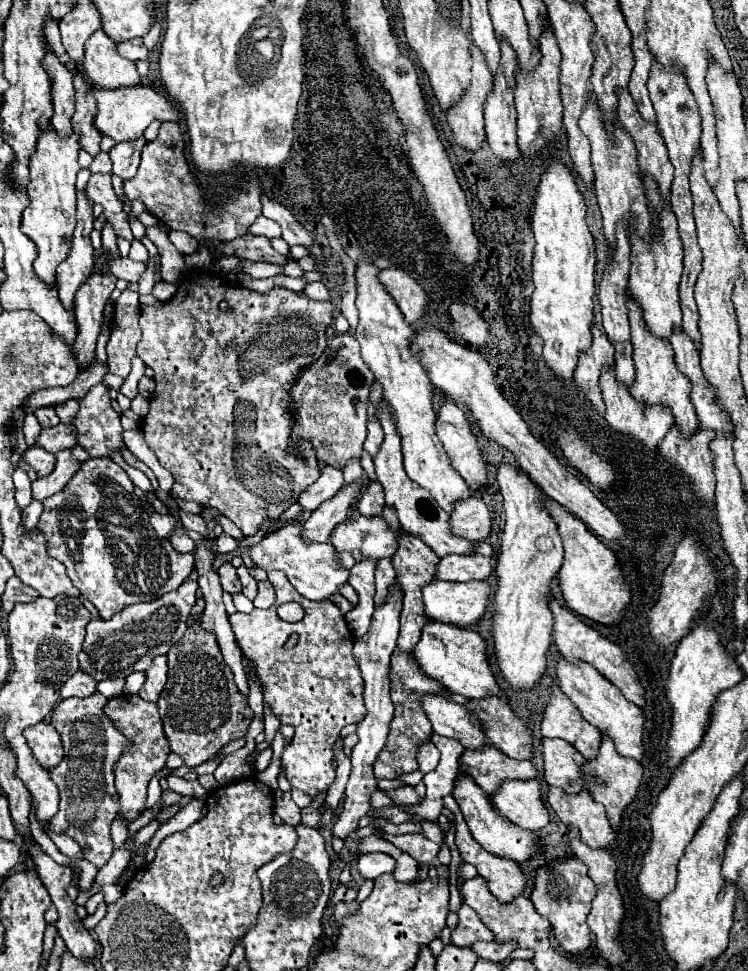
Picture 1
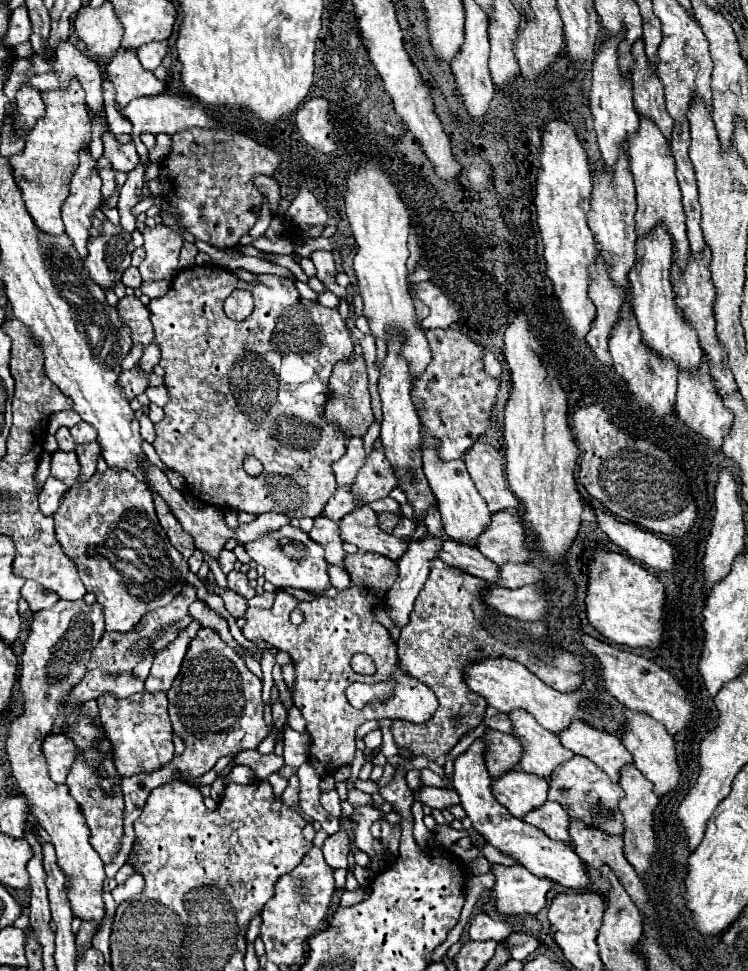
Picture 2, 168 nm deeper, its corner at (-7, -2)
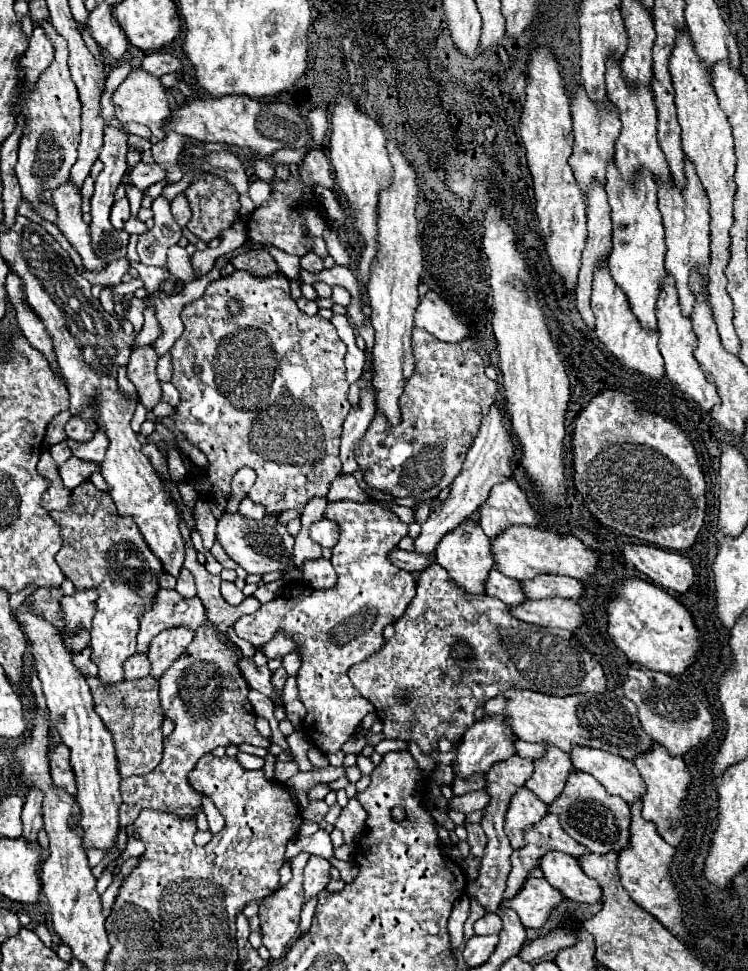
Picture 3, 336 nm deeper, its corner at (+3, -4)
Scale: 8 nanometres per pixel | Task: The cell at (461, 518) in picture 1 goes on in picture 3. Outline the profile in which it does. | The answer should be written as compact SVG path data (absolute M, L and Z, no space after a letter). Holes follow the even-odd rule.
M510 525L502 533L492 539L492 555L494 567L504 573L506 577L514 577L518 581L532 579L540 573L556 573L556 575L570 575L576 579L586 579L598 561L598 555L586 547L580 539L572 535L556 535L540 527L528 525Z

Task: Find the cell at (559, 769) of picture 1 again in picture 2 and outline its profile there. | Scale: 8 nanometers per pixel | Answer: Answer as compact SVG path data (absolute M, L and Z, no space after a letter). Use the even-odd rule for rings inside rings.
M574 755L574 759L554 771L548 791L548 801L560 803L570 815L570 819L582 821L584 825L596 827L608 835L624 835L624 817L618 809L622 797L622 787L618 783L612 783L590 759L584 759L580 755Z

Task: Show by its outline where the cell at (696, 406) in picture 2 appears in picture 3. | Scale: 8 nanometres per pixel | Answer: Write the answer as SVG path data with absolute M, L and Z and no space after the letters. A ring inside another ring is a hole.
M672 277L666 279L666 285L662 289L662 297L658 301L658 327L660 327L660 353L666 361L666 377L670 379L670 383L686 393L694 403L698 403L698 407L702 411L712 411L714 405L720 403L720 397L714 389L714 385L710 381L706 381L698 361L694 359L694 349L696 349L696 335L692 331L692 323L690 319L686 319L680 311L680 305L678 305L678 295L676 295L676 289L674 289L674 281Z

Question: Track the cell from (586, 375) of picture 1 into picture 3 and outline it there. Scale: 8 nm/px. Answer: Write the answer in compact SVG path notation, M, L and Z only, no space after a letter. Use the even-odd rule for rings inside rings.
M594 185L594 189L590 189L586 203L588 203L588 239L582 251L582 269L578 273L576 307L586 327L594 329L594 313L590 309L592 279L594 279L598 261L606 259L606 253L610 251L612 225L610 225L610 207L608 207L606 191L602 185Z

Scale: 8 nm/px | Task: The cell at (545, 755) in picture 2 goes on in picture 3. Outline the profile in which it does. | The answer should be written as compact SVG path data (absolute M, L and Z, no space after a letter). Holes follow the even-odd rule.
M542 743L542 747L544 755L534 759L534 771L524 787L536 793L536 797L540 797L544 803L550 803L554 797L558 797L558 793L562 793L564 781L572 771L572 763L568 753L560 751L558 747L550 743Z

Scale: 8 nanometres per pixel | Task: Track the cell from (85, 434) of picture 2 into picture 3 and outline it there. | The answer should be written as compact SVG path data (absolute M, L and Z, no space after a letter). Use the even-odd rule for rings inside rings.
M72 417L66 423L66 435L68 435L68 439L90 441L90 433L94 433L94 431L90 429L90 423L86 421L86 417Z

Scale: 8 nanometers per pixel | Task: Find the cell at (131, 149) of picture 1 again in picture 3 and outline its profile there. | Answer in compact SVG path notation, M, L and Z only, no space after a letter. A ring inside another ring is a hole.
M124 197L112 205L110 221L116 229L122 229L122 225L128 221L128 217L130 217L130 203L128 203L128 197Z

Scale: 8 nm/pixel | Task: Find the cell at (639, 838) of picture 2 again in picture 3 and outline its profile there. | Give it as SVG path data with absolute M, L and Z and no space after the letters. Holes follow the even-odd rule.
M634 801L630 805L630 815L632 815L632 823L630 823L628 847L618 851L618 873L620 873L622 887L642 909L652 913L664 927L668 927L670 933L674 933L684 941L690 941L686 929L682 927L682 907L678 903L678 893L668 877L668 865L672 861L674 847L660 837L652 821L646 821L642 817L640 801Z

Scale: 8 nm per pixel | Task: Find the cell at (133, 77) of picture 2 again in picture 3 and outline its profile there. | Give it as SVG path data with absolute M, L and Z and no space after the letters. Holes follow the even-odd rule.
M132 69L112 93L112 105L116 107L118 121L142 123L150 127L154 137L164 139L166 133L162 131L162 121L170 117L170 107L158 77L144 69Z

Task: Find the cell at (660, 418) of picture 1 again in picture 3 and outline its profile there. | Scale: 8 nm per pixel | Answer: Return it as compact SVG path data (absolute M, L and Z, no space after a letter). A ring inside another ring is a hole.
M602 265L602 269L598 269L598 277L594 277L592 311L596 317L596 337L610 353L614 353L614 357L622 365L626 365L650 379L664 377L664 361L658 351L658 333L646 333L646 329L642 329L638 319L630 311L630 305L626 303L626 295L618 289L618 285L614 285L608 265Z

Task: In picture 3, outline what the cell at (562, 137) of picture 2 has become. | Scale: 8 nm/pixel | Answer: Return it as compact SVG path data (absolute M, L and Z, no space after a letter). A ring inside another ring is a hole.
M540 47L536 53L532 53L528 69L530 73L526 83L526 101L520 123L520 135L526 147L526 159L534 181L536 215L540 221L548 261L554 273L562 279L568 295L574 297L582 245L586 243L586 203L568 165L568 157L572 155L574 143L570 103L562 85L562 77L558 73L558 63L552 57L550 49Z

